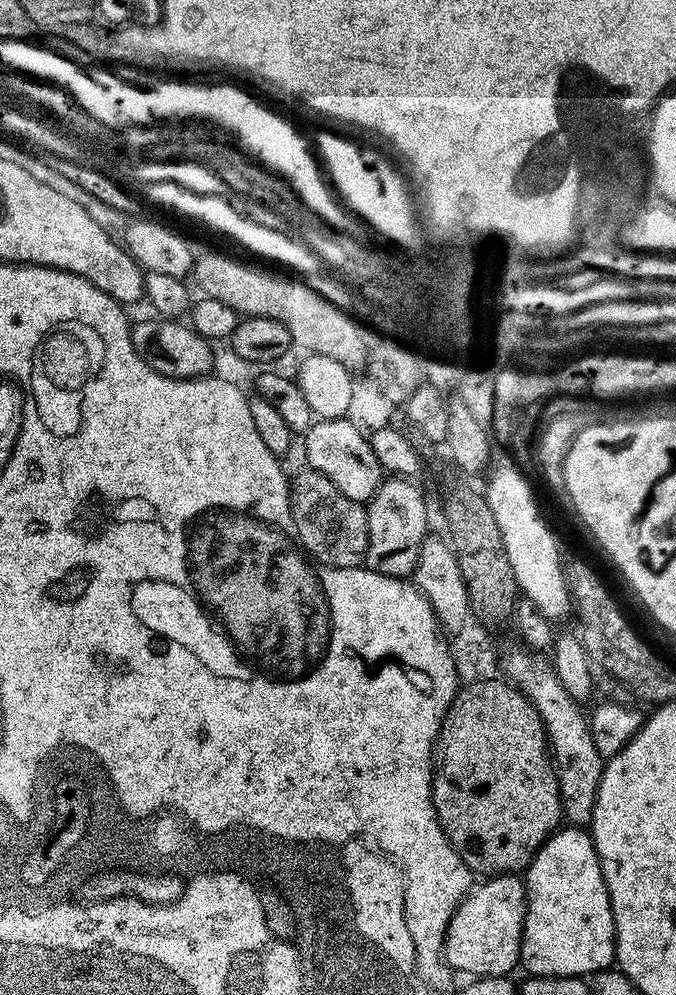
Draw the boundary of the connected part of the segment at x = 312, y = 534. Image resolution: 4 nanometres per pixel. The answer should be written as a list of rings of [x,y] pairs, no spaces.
[[[303,470],[290,480],[292,527],[300,547],[325,569],[359,568],[368,556],[368,509],[359,500],[346,498],[330,478],[320,472]]]

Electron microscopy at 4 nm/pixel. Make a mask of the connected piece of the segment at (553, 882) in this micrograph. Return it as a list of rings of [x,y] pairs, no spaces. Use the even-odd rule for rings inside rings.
[[[580,826],[561,827],[539,848],[526,869],[520,964],[533,976],[588,978],[611,969],[615,959],[616,927],[591,835]]]

